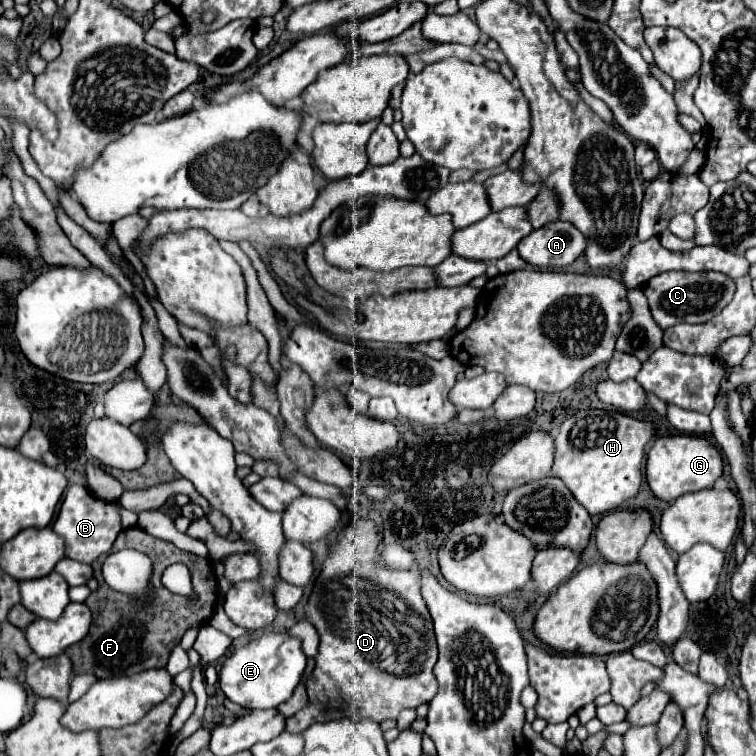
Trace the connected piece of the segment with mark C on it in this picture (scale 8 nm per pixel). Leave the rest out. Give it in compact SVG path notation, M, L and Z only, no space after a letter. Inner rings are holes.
M660 273L654 279L646 281L642 287L648 297L650 311L654 321L668 329L676 323L706 323L714 315L718 315L734 297L736 285L732 277L724 277L724 273Z

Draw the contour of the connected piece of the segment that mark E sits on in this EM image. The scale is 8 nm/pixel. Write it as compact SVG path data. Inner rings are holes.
M266 633L256 641L236 649L222 665L220 687L224 695L248 709L268 709L284 703L292 697L294 687L306 667L306 655L300 649L300 641L288 633Z

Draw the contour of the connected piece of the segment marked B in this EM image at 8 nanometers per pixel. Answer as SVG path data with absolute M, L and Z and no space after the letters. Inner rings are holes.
M70 485L66 495L64 495L60 513L58 513L52 529L60 537L64 537L64 547L66 547L68 559L74 559L74 561L80 561L80 563L92 563L98 555L110 553L112 543L116 541L118 533L122 531L120 503L96 499L86 487Z

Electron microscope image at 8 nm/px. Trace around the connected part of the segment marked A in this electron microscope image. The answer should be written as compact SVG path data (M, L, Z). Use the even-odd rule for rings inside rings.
M554 221L524 237L518 253L532 267L556 269L576 261L576 257L584 253L584 247L586 239L572 223Z

